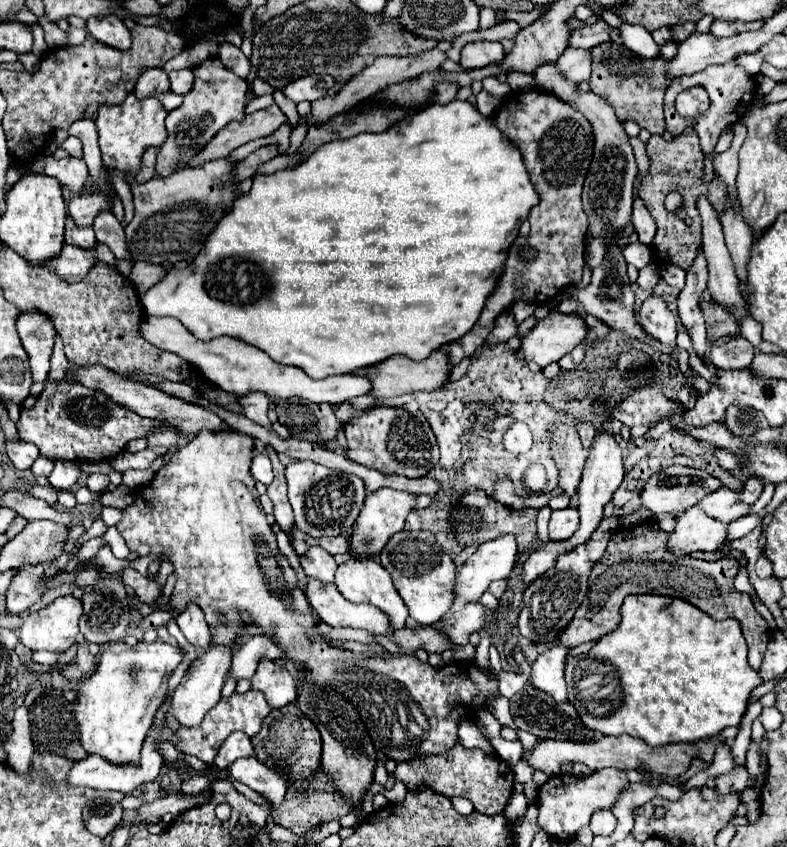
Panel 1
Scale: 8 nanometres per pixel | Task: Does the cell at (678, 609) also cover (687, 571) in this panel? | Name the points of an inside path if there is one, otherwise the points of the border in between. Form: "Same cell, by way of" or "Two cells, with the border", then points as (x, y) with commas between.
Two cells, with the border (625, 599), (627, 596), (639, 594), (670, 596), (693, 604), (693, 606), (706, 612), (715, 620), (732, 619)

